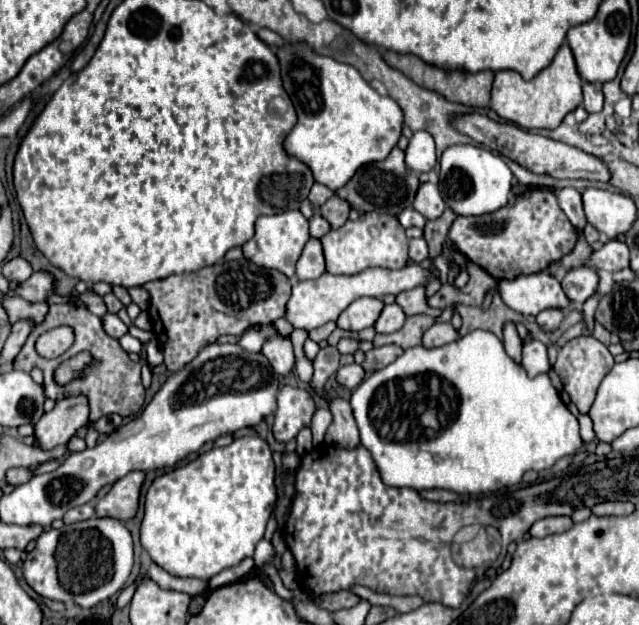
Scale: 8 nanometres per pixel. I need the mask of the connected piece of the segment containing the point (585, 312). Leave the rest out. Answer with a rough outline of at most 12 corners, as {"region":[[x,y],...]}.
{"region":[[594,293],[582,307],[582,321],[594,331],[594,311],[600,293]]}

